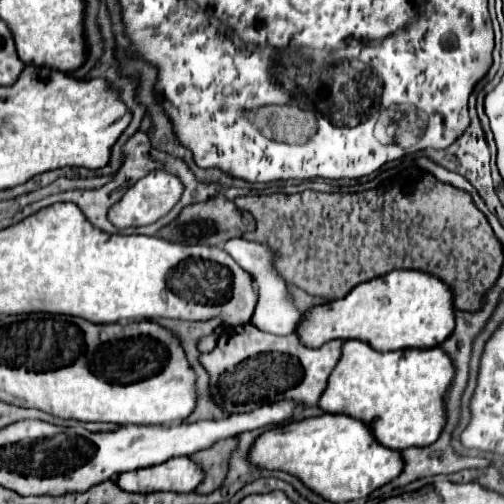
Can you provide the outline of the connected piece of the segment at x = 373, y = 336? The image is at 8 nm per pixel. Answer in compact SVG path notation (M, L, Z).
M399 269L353 287L343 299L305 313L297 333L307 347L321 347L333 339L359 339L377 351L437 347L455 331L453 311L453 291L447 283L425 271Z

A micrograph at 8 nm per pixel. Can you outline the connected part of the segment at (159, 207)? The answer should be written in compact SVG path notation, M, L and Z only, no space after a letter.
M165 169L151 171L149 175L145 175L143 179L139 179L133 187L129 187L127 193L123 195L123 199L109 209L109 219L113 221L113 225L117 229L151 225L157 219L161 219L163 215L167 215L179 203L183 191L185 191L185 185L181 183L181 179L177 175L173 175L173 173L165 171Z

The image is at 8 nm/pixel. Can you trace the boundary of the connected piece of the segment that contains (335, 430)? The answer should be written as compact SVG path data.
M331 413L265 431L255 441L249 459L263 469L279 469L299 477L309 489L333 503L365 499L375 489L397 479L405 469L401 451L381 445L367 423Z

